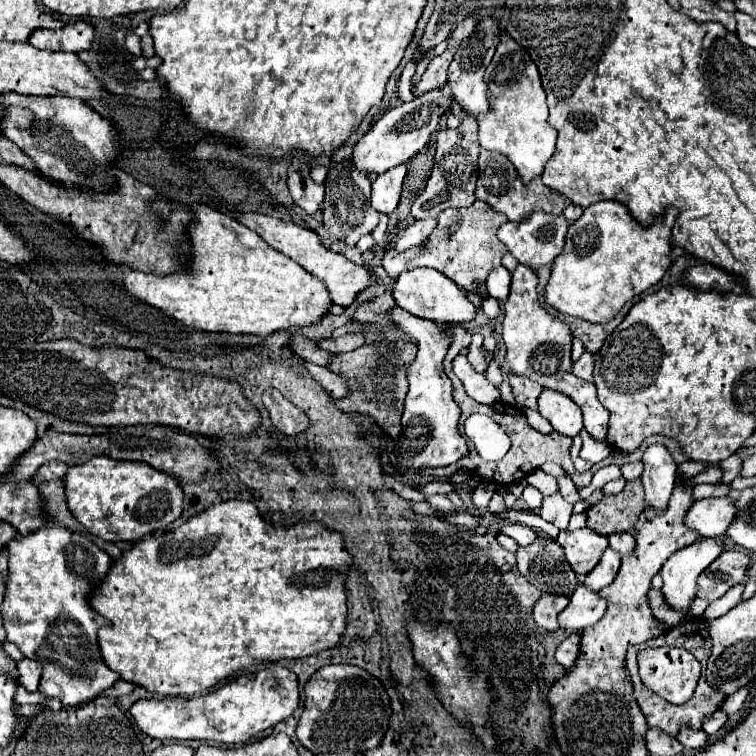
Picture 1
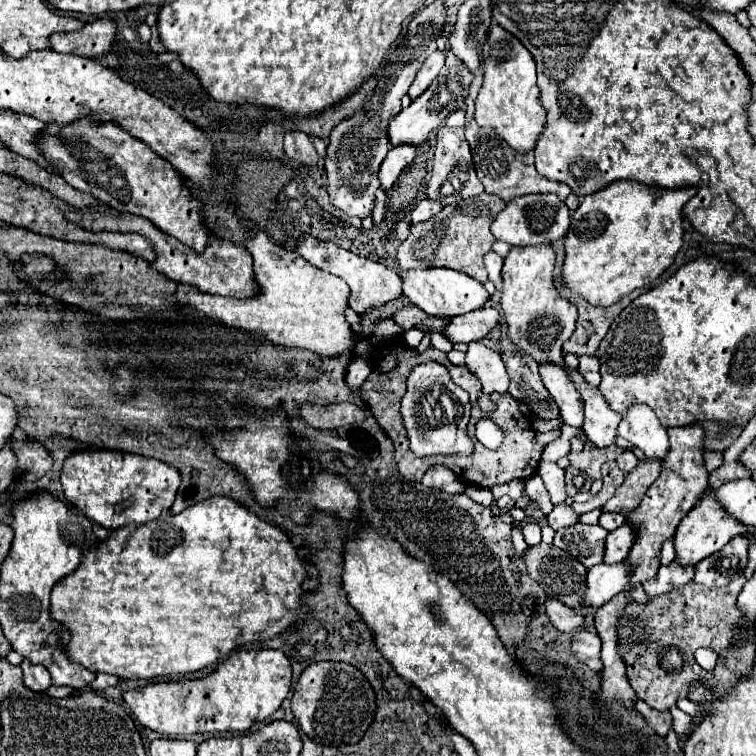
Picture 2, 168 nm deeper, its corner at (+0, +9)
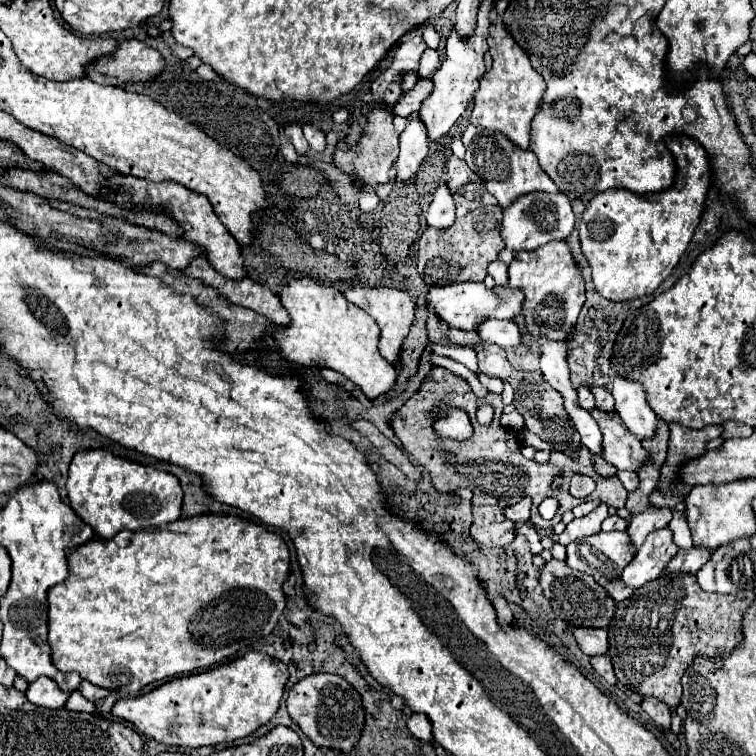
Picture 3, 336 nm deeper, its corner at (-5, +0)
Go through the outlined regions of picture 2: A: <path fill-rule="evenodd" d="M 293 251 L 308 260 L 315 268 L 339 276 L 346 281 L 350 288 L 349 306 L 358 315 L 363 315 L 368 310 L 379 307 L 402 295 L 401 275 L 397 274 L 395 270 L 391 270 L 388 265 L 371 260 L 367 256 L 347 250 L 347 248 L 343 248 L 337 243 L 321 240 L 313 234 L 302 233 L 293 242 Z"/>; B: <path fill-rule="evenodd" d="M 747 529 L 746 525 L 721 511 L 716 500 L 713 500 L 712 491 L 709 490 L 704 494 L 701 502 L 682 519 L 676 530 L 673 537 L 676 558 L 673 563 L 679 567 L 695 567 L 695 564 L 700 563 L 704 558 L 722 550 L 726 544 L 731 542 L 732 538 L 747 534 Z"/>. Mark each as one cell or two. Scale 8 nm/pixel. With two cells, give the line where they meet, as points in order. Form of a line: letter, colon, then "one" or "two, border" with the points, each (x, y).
A: one
B: one

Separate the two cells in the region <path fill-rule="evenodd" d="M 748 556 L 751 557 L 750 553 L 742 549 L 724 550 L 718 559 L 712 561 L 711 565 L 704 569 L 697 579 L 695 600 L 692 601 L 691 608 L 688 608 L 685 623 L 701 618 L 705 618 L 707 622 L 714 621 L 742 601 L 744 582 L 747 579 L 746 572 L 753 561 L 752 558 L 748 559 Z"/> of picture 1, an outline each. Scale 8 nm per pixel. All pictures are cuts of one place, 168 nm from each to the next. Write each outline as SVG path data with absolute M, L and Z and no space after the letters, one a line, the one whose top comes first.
M742 549L724 550L720 557L712 561L697 579L697 592L691 608L688 608L685 623L703 618L705 609L713 601L723 597L730 588L747 579L747 571L753 559L748 551Z
M740 583L735 587L730 588L730 590L728 590L723 597L713 601L713 603L705 609L703 618L705 618L707 622L711 622L716 618L725 615L727 611L730 611L730 609L733 609L737 603L742 601L742 593L744 593L745 589L744 586L744 583Z

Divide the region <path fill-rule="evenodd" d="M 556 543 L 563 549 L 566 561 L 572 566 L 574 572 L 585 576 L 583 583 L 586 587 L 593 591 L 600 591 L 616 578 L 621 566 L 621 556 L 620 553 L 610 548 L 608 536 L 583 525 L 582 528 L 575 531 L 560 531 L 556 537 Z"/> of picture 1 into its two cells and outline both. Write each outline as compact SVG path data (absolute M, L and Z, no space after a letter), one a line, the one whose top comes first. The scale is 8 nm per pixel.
M583 525L575 531L560 531L556 543L564 551L568 564L576 574L586 576L608 549L608 536L602 535L590 527Z
M610 546L598 561L598 565L585 576L583 583L593 591L600 591L610 585L616 578L621 566L621 556L617 551L613 551Z

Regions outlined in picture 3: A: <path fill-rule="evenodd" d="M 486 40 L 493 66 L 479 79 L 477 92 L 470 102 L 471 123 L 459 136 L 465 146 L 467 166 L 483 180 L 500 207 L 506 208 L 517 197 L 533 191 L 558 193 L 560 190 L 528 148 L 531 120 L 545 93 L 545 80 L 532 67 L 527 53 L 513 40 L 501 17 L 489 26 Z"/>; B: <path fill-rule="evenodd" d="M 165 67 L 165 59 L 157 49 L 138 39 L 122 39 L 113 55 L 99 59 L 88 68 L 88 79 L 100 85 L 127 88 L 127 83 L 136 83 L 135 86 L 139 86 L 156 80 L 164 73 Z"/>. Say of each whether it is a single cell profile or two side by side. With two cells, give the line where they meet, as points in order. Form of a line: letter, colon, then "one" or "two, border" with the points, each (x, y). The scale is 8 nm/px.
A: two, border (470, 123), (498, 130), (518, 146), (527, 148)
B: one

